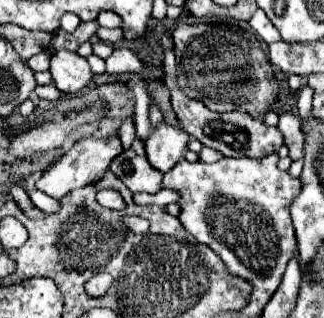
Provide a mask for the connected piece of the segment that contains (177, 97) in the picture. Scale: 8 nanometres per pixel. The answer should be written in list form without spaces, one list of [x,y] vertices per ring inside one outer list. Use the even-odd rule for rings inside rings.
[[[165,51],[165,85],[171,93],[171,107],[183,125],[181,129],[187,131],[191,137],[201,141],[205,147],[215,149],[223,157],[267,157],[275,153],[283,145],[283,135],[277,127],[269,127],[263,121],[255,121],[253,117],[247,117],[247,113],[213,113],[203,103],[189,99],[185,93],[181,93],[177,81],[175,81],[175,55],[173,51]]]

